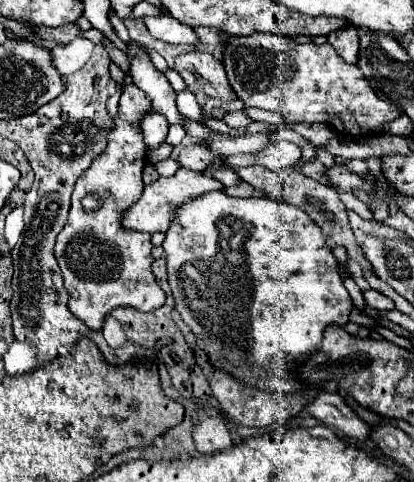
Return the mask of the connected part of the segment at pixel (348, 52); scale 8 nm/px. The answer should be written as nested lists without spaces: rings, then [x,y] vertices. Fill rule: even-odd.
[[[354,25],[328,33],[328,43],[338,51],[346,63],[356,63],[358,57],[358,29]]]

